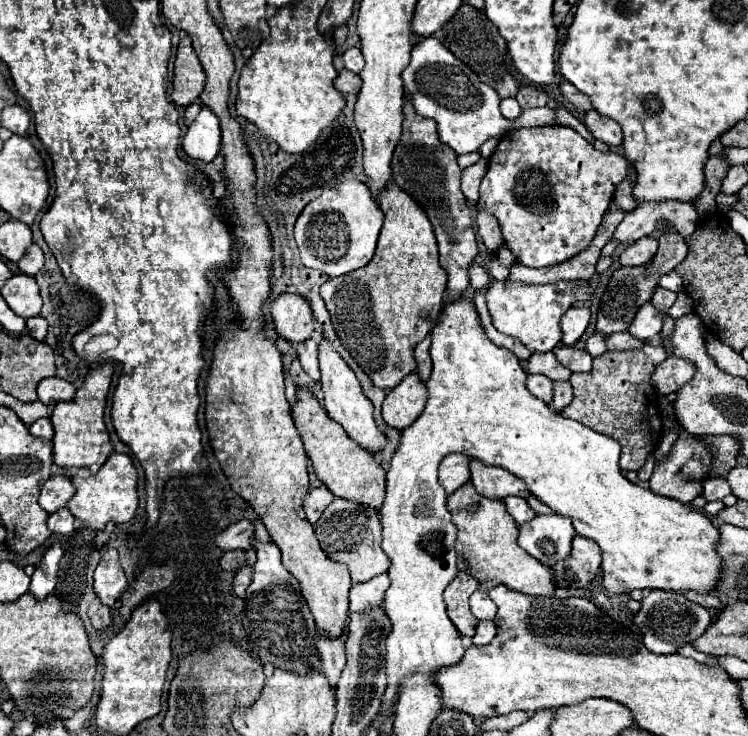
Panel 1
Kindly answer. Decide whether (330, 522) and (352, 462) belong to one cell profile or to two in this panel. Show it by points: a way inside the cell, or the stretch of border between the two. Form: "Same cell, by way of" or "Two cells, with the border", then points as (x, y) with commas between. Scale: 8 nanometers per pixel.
Two cells, with the border (335, 497), (345, 498), (351, 500), (352, 502), (357, 502), (358, 504), (363, 504), (369, 506), (370, 508), (374, 508), (375, 511), (379, 511)

